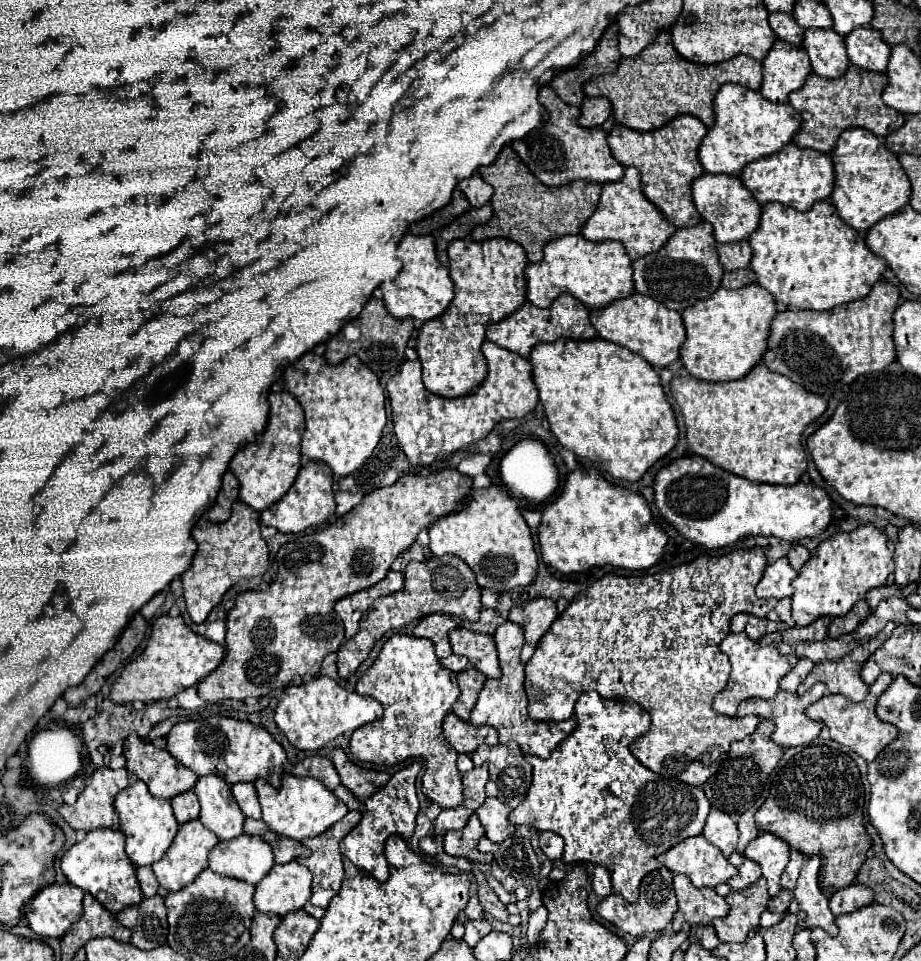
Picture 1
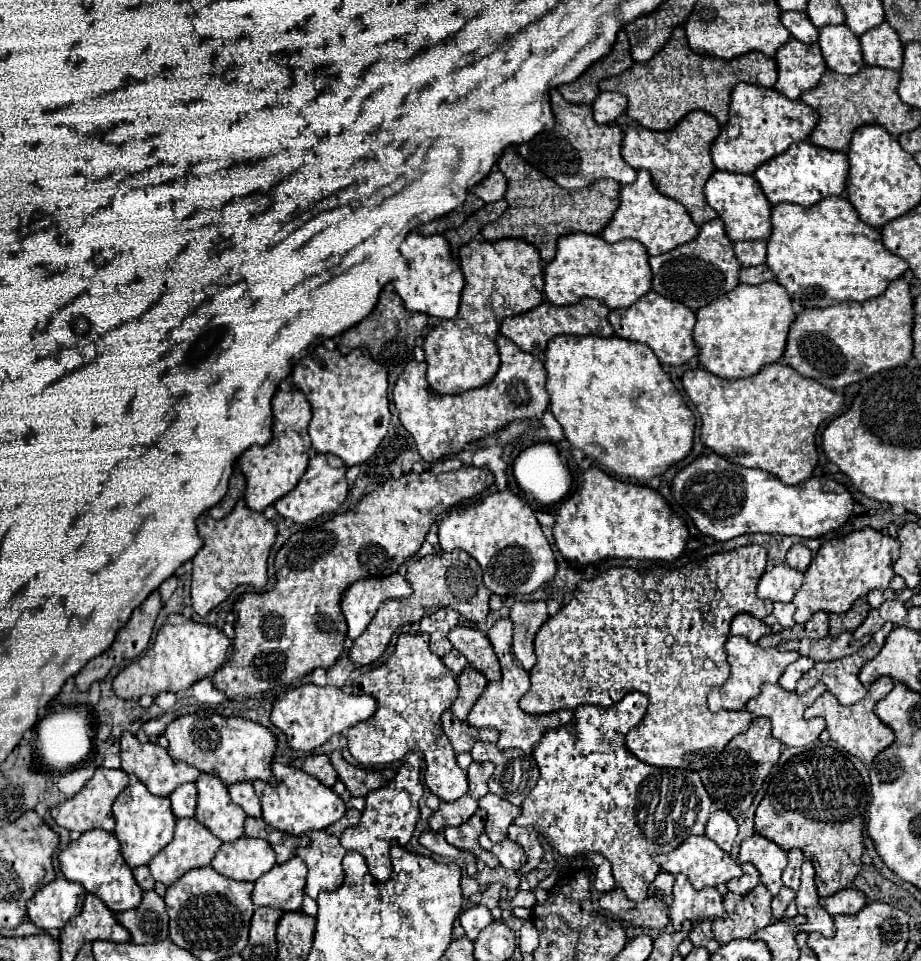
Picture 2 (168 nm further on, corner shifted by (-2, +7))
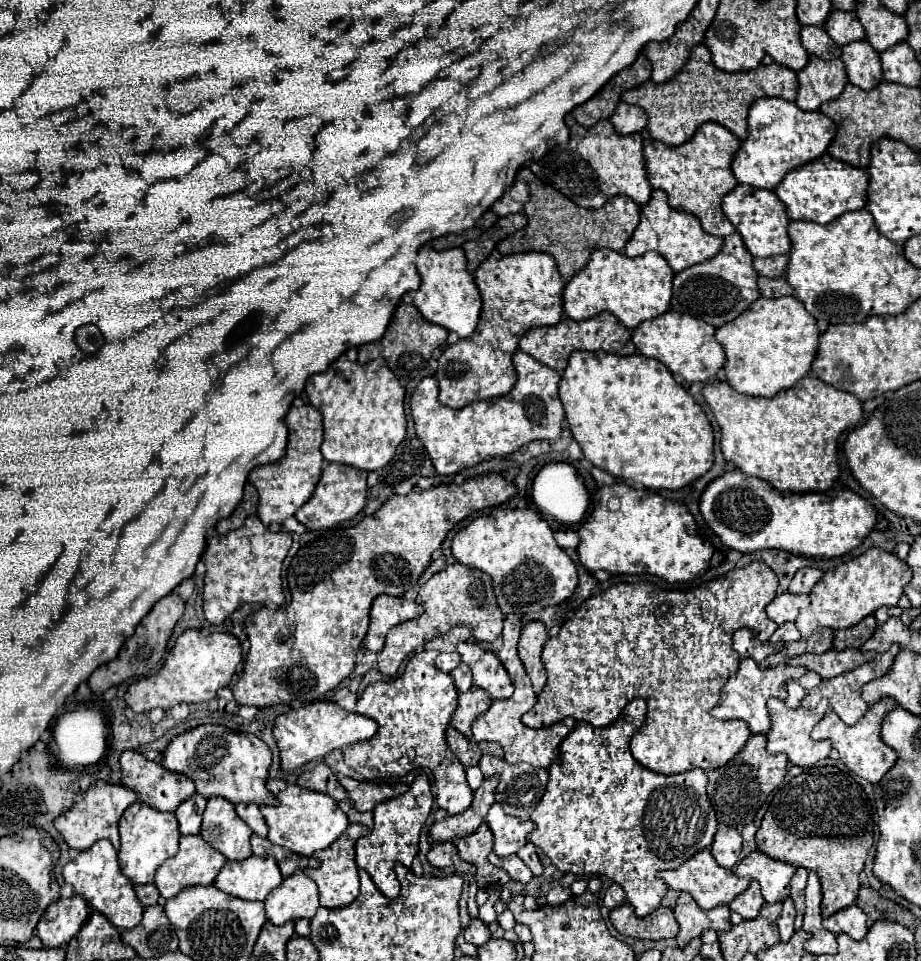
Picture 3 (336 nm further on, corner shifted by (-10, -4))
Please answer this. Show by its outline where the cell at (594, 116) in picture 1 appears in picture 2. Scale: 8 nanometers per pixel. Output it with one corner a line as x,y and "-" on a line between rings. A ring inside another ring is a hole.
600,92
600,96
592,104
594,120
598,124
610,124
626,110
626,104
628,100
618,92

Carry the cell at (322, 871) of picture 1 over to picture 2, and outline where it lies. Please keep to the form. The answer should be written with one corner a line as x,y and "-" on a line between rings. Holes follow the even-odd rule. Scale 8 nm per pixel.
350,808
346,810
346,814
336,822
336,824
330,824
328,828
320,830
320,832
310,832
310,846
306,848
298,848
296,850
296,856
300,856
306,866
308,866
308,880
306,880
306,894
310,898
318,898
320,892
334,892
340,888
340,884
344,882
344,870
342,870
342,858
346,854
346,850
340,846
340,834
350,828
350,826
356,826
360,820
360,812
356,808

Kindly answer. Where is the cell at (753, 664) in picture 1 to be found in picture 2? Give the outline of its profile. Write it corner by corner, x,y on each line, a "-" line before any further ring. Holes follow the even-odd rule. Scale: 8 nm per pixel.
730,636
726,642
726,654
728,654
728,664
730,664
730,676
728,680
720,686
714,688
708,694
708,708
712,712
716,710
742,710
744,704
760,694
762,684
770,682
776,684
782,672
790,662
794,662
792,652
780,652
778,648
760,648
758,644
752,644
750,640
742,640
742,636

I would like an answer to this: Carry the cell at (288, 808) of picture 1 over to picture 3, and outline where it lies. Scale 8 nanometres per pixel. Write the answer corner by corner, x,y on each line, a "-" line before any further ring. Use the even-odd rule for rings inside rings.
270,779
266,783
266,789
280,801
278,807
260,807
260,813
266,819
268,825
268,839
292,853
310,857
316,851
326,849
330,843
334,843
348,827
348,817
342,813
342,809
324,793
316,793
310,789
302,789
298,785
290,785
282,779

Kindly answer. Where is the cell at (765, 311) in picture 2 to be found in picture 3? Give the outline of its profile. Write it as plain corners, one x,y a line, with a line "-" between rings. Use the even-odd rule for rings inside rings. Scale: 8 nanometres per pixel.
760,297
740,317
716,329
716,339
726,351
726,381
738,393
774,397
778,391
794,387
810,373
810,365
818,351
820,331
816,319
808,315
796,297

